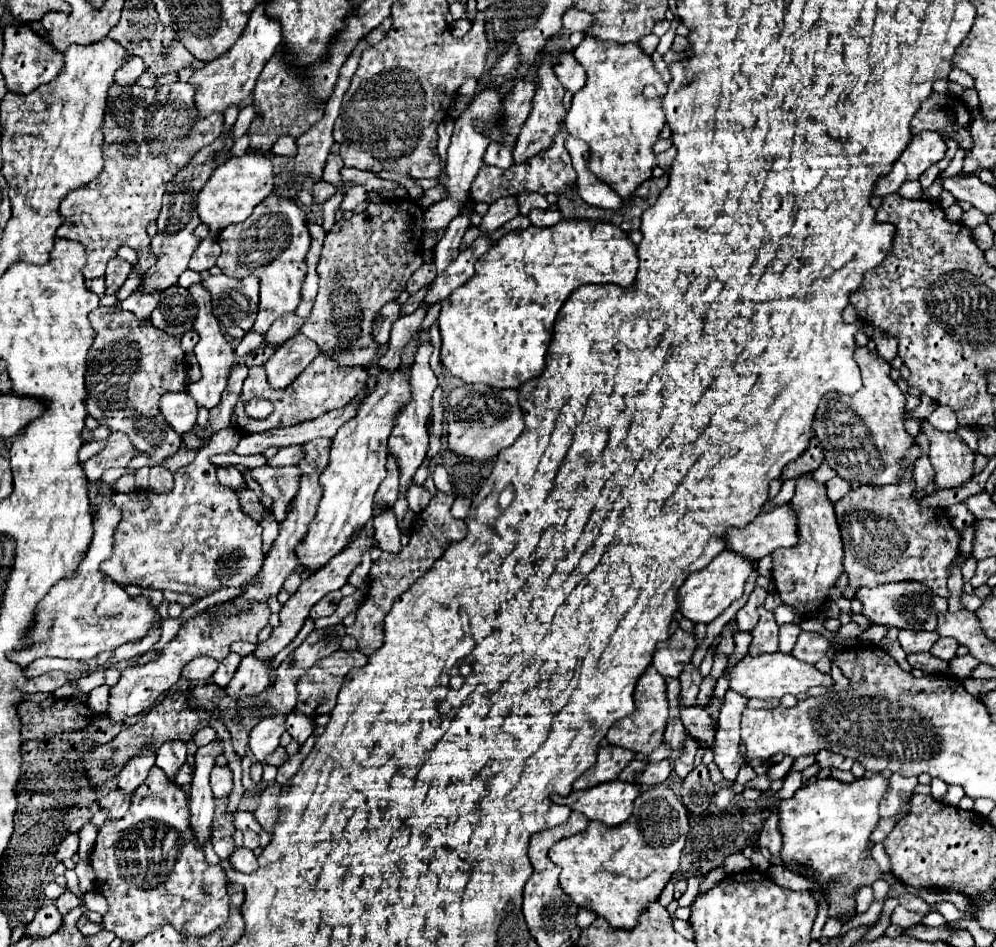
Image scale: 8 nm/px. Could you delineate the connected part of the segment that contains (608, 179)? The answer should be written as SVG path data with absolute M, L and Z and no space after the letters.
M585 37L583 43L573 49L573 55L585 69L587 83L583 91L573 95L565 125L573 137L589 145L591 155L587 169L627 201L633 197L639 183L651 179L651 169L657 165L653 145L659 141L659 133L665 125L665 115L659 107L659 97L665 95L665 85L661 83L651 57L645 55L637 43L599 43Z

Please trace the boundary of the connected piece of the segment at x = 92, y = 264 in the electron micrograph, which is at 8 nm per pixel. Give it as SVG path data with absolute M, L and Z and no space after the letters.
M191 83L155 85L149 93L153 103L147 105L147 89L139 85L113 85L109 89L103 121L105 167L97 179L85 187L69 191L59 205L59 213L65 221L57 229L57 235L81 241L85 245L85 279L103 277L105 265L123 245L135 249L139 257L135 267L139 269L141 281L145 279L147 269L157 261L155 253L151 253L151 237L147 235L147 227L159 215L165 183L179 169L183 169L199 149L209 145L225 129L221 113L201 119L195 107L195 87Z

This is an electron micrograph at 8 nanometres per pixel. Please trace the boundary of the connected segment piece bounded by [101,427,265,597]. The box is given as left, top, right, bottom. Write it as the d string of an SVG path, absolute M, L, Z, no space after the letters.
M233 427L213 433L211 441L197 453L197 457L189 465L175 471L175 485L169 493L153 493L147 489L135 489L125 495L115 493L113 503L117 503L117 507L123 511L123 519L115 529L113 555L103 563L101 571L119 585L135 583L141 587L153 587L159 591L169 589L193 597L207 597L221 587L245 587L259 573L265 561L261 525L241 509L239 497L233 489L219 485L215 479L215 467L209 461L213 453L233 451L239 439L241 433Z

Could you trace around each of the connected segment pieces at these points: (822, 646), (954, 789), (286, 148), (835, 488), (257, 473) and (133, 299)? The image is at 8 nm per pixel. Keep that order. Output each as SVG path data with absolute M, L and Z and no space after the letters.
M801 631L797 637L793 655L797 659L803 659L803 661L815 665L821 657L825 657L827 649L829 649L829 641L823 635L813 633L813 631Z
M949 785L947 795L945 795L945 804L958 805L959 801L965 796L964 790L958 785Z
M281 135L277 141L275 141L275 145L273 145L273 153L277 153L277 155L295 155L295 139L293 137L289 137L289 135Z
M839 475L833 477L831 481L827 481L825 485L827 485L827 497L831 503L837 503L839 499L843 499L849 493L849 481L841 479Z
M255 467L243 471L245 475L253 477L265 495L273 499L273 511L277 513L277 519L285 515L287 503L291 501L291 495L297 491L297 481L299 481L299 469L297 467Z
M139 285L139 287L121 303L121 309L133 311L137 317L149 317L151 311L153 311L153 307L155 307L157 301L159 301L161 291L145 293L141 287L143 287L143 285Z

